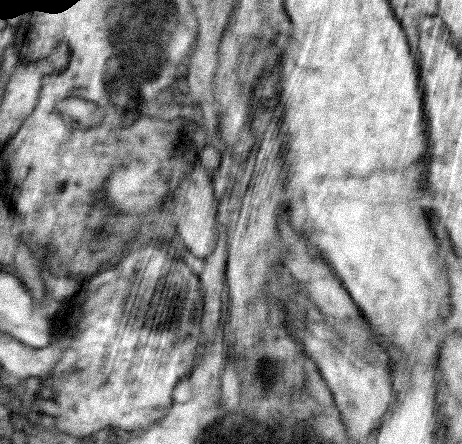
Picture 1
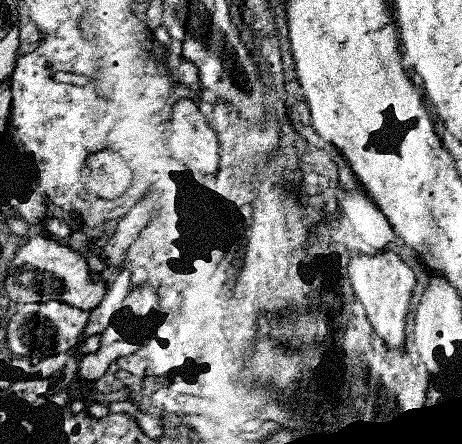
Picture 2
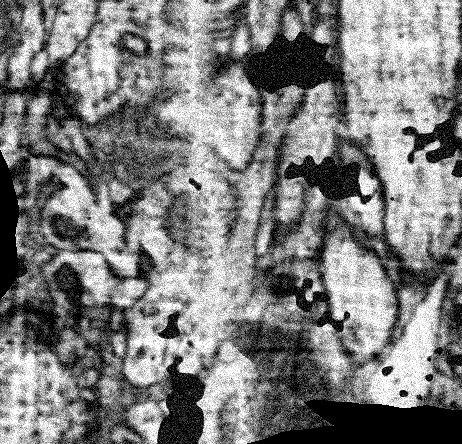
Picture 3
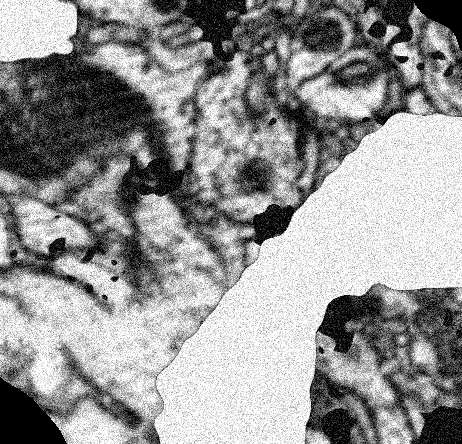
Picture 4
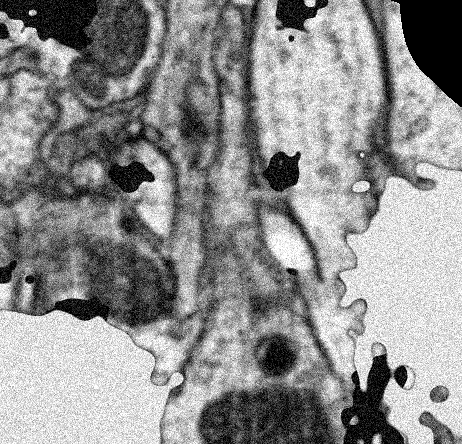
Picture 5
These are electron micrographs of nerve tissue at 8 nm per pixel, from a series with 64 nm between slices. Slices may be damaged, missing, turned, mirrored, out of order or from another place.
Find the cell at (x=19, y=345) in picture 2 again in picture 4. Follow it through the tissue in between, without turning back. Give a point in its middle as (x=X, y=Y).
(x=320, y=39)

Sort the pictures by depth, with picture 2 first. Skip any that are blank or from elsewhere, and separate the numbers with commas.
2, 4, 1, 3, 5

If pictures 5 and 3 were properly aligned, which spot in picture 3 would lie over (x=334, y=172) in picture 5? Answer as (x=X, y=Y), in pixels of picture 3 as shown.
(x=411, y=113)

